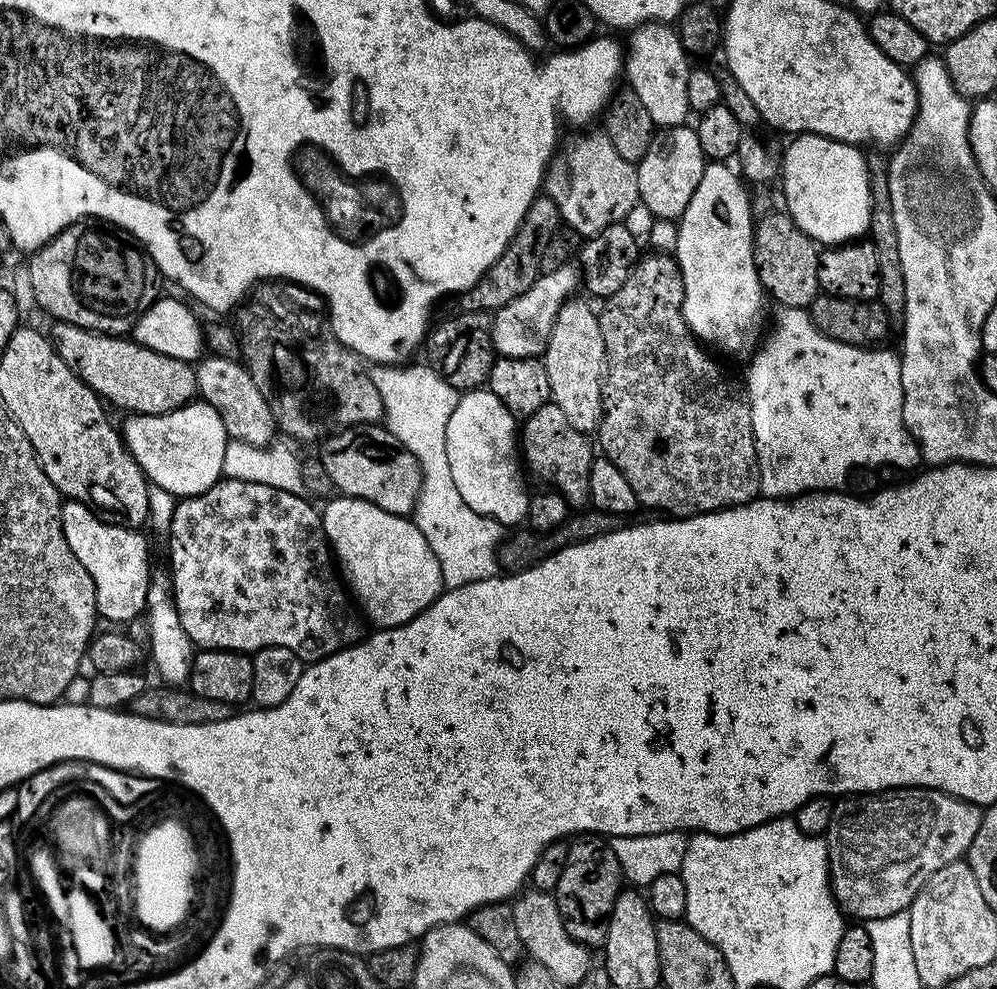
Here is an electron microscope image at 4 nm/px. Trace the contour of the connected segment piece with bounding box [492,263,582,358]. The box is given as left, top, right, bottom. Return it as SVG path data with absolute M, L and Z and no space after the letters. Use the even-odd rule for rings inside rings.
M570 263L553 272L541 274L534 286L526 290L526 294L502 306L492 316L492 344L497 353L514 358L539 357L548 344L554 318L558 318L558 310L562 310L564 303L577 295L581 284L579 267Z

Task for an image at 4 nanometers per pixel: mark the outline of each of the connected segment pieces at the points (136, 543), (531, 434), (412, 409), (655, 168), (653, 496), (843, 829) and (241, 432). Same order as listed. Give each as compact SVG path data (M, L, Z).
M68 500L60 509L62 530L74 558L86 566L90 578L94 578L96 610L108 620L132 620L143 613L147 606L148 542L144 532L134 528L123 528L99 520L87 504L81 500Z
M549 402L534 410L534 414L523 421L522 431L518 436L518 448L531 475L533 472L538 479L545 480L548 483L545 485L566 497L569 505L584 506L589 503L590 466L594 459L594 444L588 440L591 439L585 433L566 422L566 414L562 414L556 404Z
M405 363L403 366L395 364L382 364L371 369L370 375L378 394L382 398L384 407L383 423L388 431L393 432L398 442L418 462L422 470L422 486L416 499L414 523L416 529L426 538L426 546L434 550L434 558L438 558L438 566L442 570L444 588L457 588L466 586L470 582L485 580L498 572L498 553L500 542L506 535L505 525L490 519L488 516L478 514L462 502L462 494L458 494L458 486L454 486L454 477L450 474L450 461L446 458L446 422L450 422L450 414L454 414L454 406L458 399L458 390L450 386L427 363Z
M683 124L657 131L646 156L636 167L643 208L645 207L655 219L677 221L693 197L694 189L702 178L705 163L704 151L691 125Z
M644 254L636 261L630 270L630 278L622 282L622 287L614 290L614 294L603 301L604 309L599 309L598 315L602 326L602 342L606 346L606 362L608 367L604 377L604 417L600 420L598 448L603 455L630 482L637 501L648 508L657 508L657 513L667 514L672 518L685 516L702 516L714 512L721 512L723 508L740 508L743 504L749 504L751 500L761 495L760 467L756 457L756 439L752 429L752 405L749 404L747 395L732 380L724 377L720 364L711 356L713 353L688 328L684 317L684 287L682 286L682 274L676 265L675 259L668 254Z
M890 788L886 792L837 799L826 833L828 870L837 904L849 917L857 916L860 922L907 910L932 873L942 870L942 866L950 866L967 853L974 834L978 834L981 815L981 809L970 801L933 788Z
M208 354L195 365L195 370L197 393L202 397L203 403L218 410L218 418L222 418L222 426L226 426L231 439L250 442L254 446L273 443L272 435L277 435L278 429L269 397L257 386L239 359Z

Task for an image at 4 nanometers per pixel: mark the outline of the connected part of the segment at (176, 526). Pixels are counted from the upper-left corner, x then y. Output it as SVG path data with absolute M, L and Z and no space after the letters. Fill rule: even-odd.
M221 478L216 481L214 486L210 486L210 490L197 496L181 499L176 504L172 522L168 525L166 539L168 539L169 546L172 547L173 570L184 572L184 592L175 591L173 599L180 622L193 645L229 648L232 652L249 654L255 654L262 648L282 646L294 654L298 654L298 658L302 661L315 662L324 660L342 648L350 648L352 645L360 643L366 632L366 629L360 625L361 613L354 607L349 593L342 587L341 577L334 567L333 553L330 551L327 538L324 537L324 522L321 513L317 509L315 512L307 502L309 503L304 496L295 496L286 490L274 490L274 486L262 486L258 482Z

